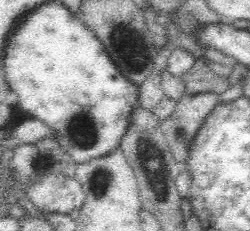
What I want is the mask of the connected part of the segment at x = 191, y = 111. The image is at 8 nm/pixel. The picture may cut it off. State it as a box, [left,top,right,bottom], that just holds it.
[160,92,219,164]

